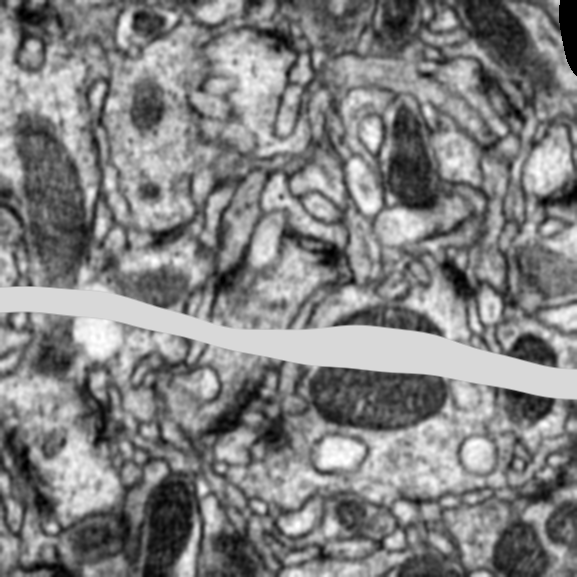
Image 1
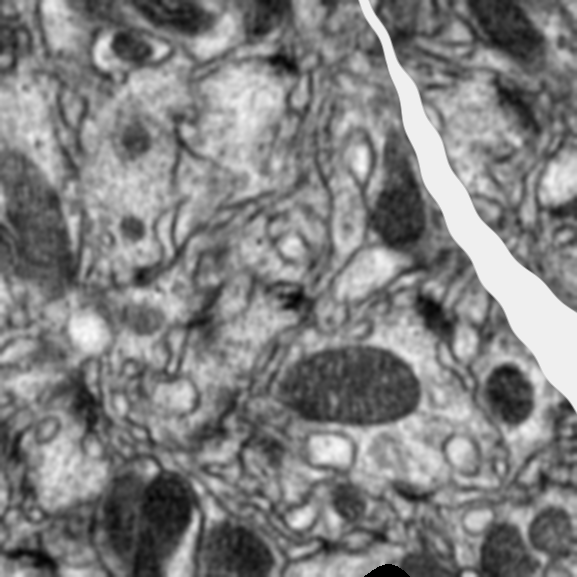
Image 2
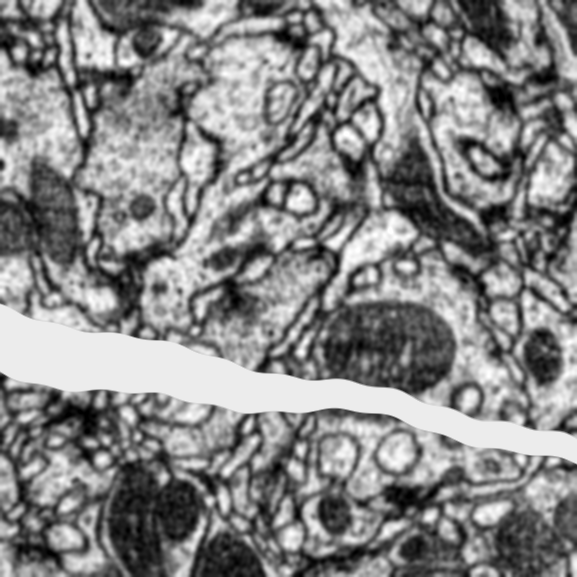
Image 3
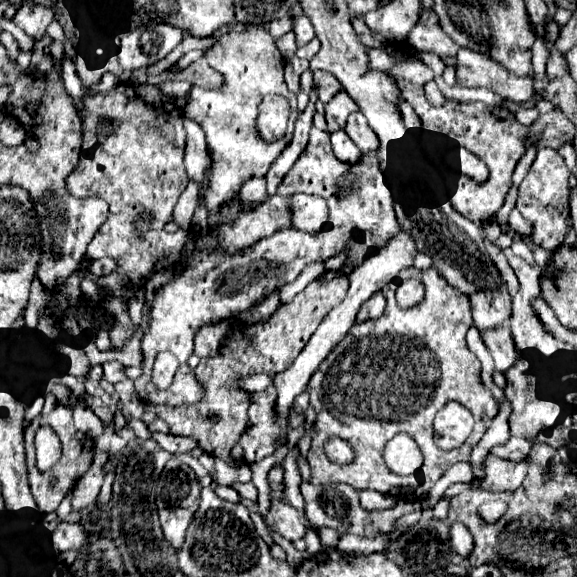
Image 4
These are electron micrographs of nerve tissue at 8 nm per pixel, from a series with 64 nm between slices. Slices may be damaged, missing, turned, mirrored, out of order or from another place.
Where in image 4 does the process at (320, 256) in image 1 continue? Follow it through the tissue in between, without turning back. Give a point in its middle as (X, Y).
(269, 346)

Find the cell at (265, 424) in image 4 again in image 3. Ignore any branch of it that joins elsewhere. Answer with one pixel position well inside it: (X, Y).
(277, 438)

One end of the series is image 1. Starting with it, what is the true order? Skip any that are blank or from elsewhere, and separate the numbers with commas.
1, 2, 3, 4

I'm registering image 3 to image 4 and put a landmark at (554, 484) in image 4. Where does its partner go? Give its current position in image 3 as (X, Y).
(555, 485)

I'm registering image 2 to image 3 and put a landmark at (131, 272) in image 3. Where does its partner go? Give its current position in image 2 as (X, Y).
(116, 302)

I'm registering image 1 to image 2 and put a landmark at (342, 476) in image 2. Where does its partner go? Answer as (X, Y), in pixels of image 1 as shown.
(345, 483)

